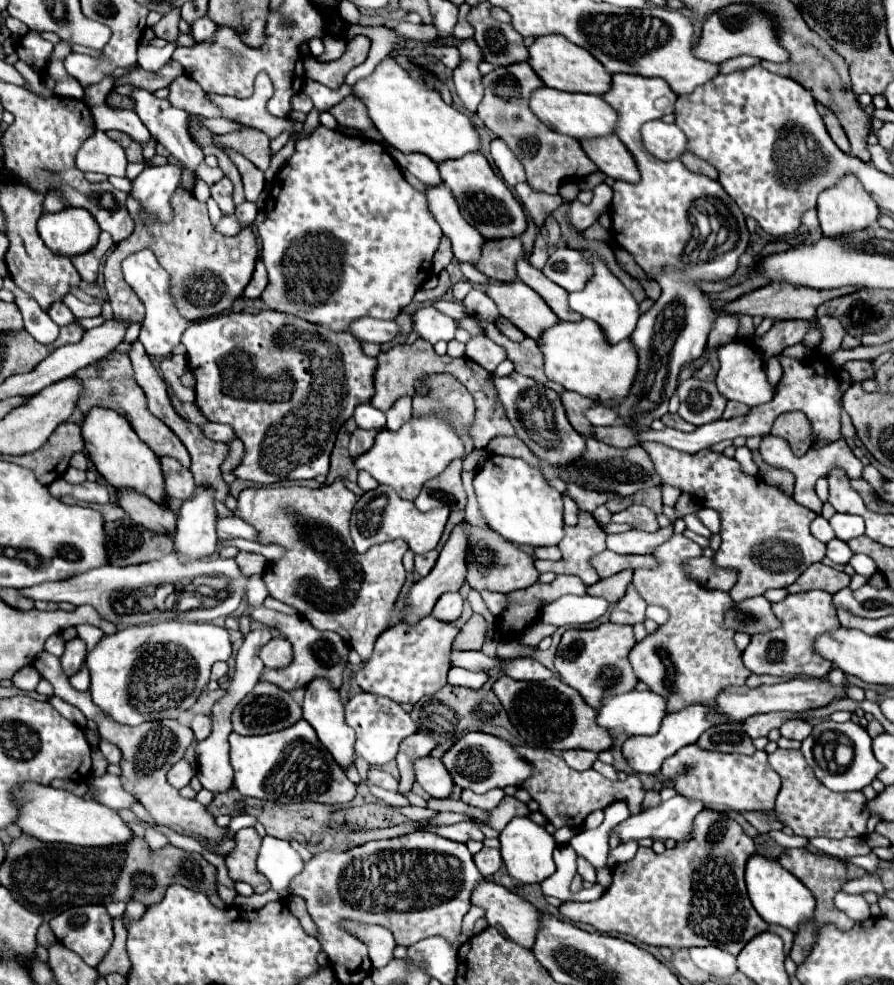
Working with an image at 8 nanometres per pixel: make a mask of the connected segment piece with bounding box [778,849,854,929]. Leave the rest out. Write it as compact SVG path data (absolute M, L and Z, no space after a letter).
M784 849L782 855L778 857L778 861L780 861L780 865L784 869L792 871L812 891L812 895L816 899L814 921L832 921L832 923L836 923L838 929L850 929L854 925L854 921L844 911L840 911L834 905L834 895L848 881L848 877L846 877L846 863L844 861L832 859L832 857L826 857L826 855L816 855L816 853L808 851L808 849Z

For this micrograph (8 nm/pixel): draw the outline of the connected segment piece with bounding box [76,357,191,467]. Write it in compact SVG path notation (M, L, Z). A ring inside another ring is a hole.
M112 357L112 361L96 361L84 369L80 369L76 373L78 379L84 381L84 391L92 391L92 395L100 395L100 399L112 399L112 409L116 413L122 413L128 423L132 425L132 429L136 431L136 435L158 455L158 457L172 457L176 461L180 461L184 467L190 467L191 457L188 457L188 451L184 449L182 441L172 433L172 429L168 429L158 417L154 417L148 411L146 405L146 395L144 391L138 387L136 379L134 379L134 369L128 357Z

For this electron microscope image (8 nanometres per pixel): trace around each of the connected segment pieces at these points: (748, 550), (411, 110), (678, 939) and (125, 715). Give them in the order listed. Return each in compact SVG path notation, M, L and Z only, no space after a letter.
M650 441L642 443L642 447L650 455L662 485L676 487L682 493L696 497L702 507L710 507L710 509L720 513L722 545L716 551L714 561L720 567L732 567L738 571L738 583L730 589L730 595L734 601L744 601L748 597L762 595L766 589L772 589L772 587L778 589L778 587L792 585L792 581L796 581L796 577L800 577L800 573L804 573L804 569L808 565L824 559L826 545L810 533L810 523L816 517L816 513L798 505L780 487L770 485L756 475L744 473L736 459L728 459L726 455L714 453L710 449L702 449L698 453L682 453L682 451L676 451L672 447L666 447L662 443L650 443Z
M392 55L384 57L372 75L360 79L354 85L354 95L364 101L368 115L380 135L402 153L422 153L440 163L448 159L460 159L462 155L480 151L482 147L480 135L470 119L452 105L446 105L436 89L428 89L412 81Z
M704 809L694 819L690 839L676 843L676 847L666 849L662 855L656 855L652 849L640 847L634 859L612 867L612 883L600 899L590 903L566 901L560 905L560 913L572 923L588 923L600 933L630 935L640 943L654 947L670 947L672 951L678 951L716 945L738 955L754 935L766 931L768 927L768 923L756 913L756 909L752 909L744 885L744 865L746 859L754 853L754 841L734 819L712 809Z
M174 619L120 629L112 635L104 635L86 657L92 701L112 719L126 725L176 719L198 701L210 679L210 667L216 661L228 661L230 653L232 645L228 631L214 623L184 623Z

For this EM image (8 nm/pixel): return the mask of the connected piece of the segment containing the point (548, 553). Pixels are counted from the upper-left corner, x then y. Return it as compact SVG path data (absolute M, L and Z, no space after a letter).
M536 547L534 549L534 559L560 559L560 549L558 547Z

